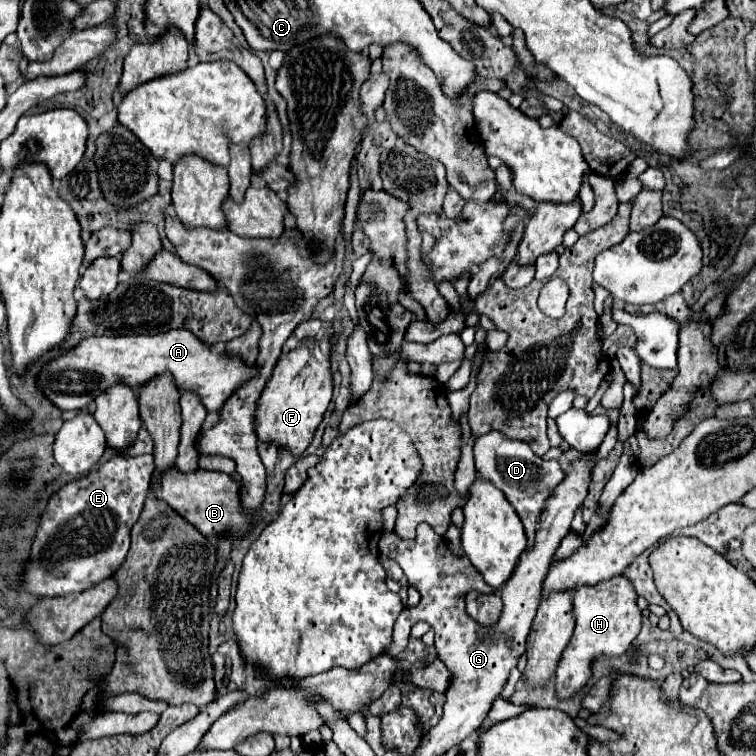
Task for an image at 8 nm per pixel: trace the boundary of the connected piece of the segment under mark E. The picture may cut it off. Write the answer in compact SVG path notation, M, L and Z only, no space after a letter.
M114 455L100 465L100 471L96 469L56 491L40 517L24 589L42 597L58 597L82 593L112 577L128 555L130 529L138 521L150 479L152 455Z

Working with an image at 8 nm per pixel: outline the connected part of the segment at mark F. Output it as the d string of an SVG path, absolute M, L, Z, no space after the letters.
M318 343L300 345L282 357L272 377L268 379L258 405L256 405L256 433L264 445L274 443L278 449L286 449L292 457L302 457L310 447L318 425L332 399L332 375L328 357L320 353Z

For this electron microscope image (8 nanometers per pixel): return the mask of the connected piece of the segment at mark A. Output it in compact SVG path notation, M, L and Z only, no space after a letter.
M182 327L182 329L170 329L166 333L158 333L158 335L120 335L120 337L102 335L102 337L84 339L76 349L72 349L66 355L60 355L52 363L48 363L42 369L38 383L40 383L42 393L62 411L82 411L82 409L86 409L86 405L90 401L94 401L100 393L104 393L112 385L124 383L132 389L140 389L148 381L164 375L164 373L170 373L180 391L196 393L208 413L218 413L224 407L224 403L228 401L228 397L238 387L242 387L246 381L250 381L258 371L260 371L258 365L246 365L240 355L234 355L228 351L222 351L222 353L212 351L210 345L206 345L204 341L200 343L200 339L190 329Z

